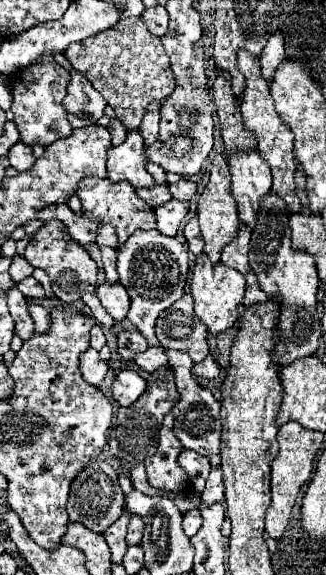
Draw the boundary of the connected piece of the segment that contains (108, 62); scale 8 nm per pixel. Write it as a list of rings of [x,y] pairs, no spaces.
[[[140,17],[122,19],[82,43],[72,43],[64,55],[102,93],[128,131],[140,129],[146,107],[152,101],[164,101],[176,89],[176,79],[160,37],[152,35]]]

